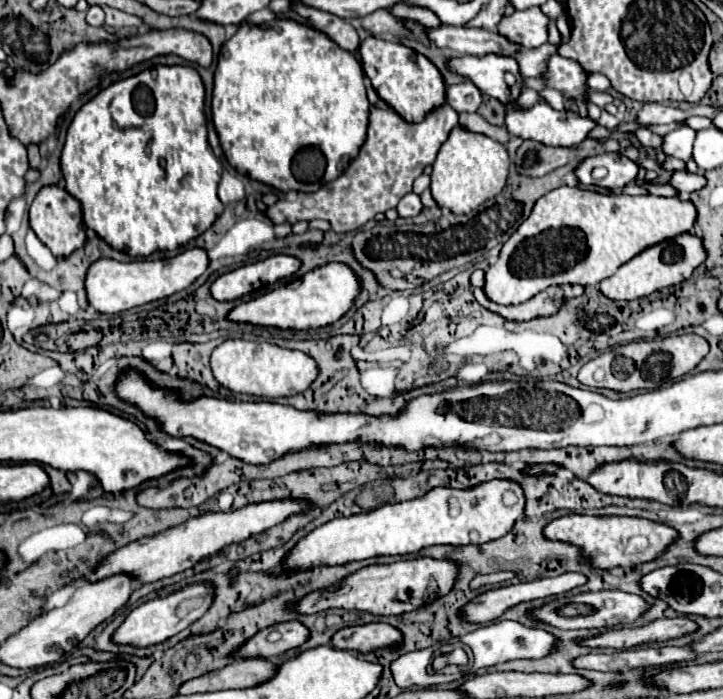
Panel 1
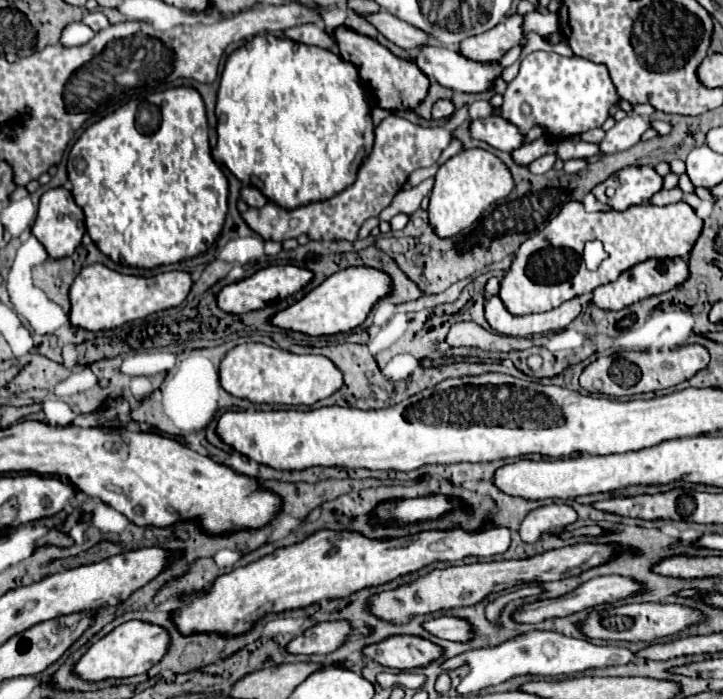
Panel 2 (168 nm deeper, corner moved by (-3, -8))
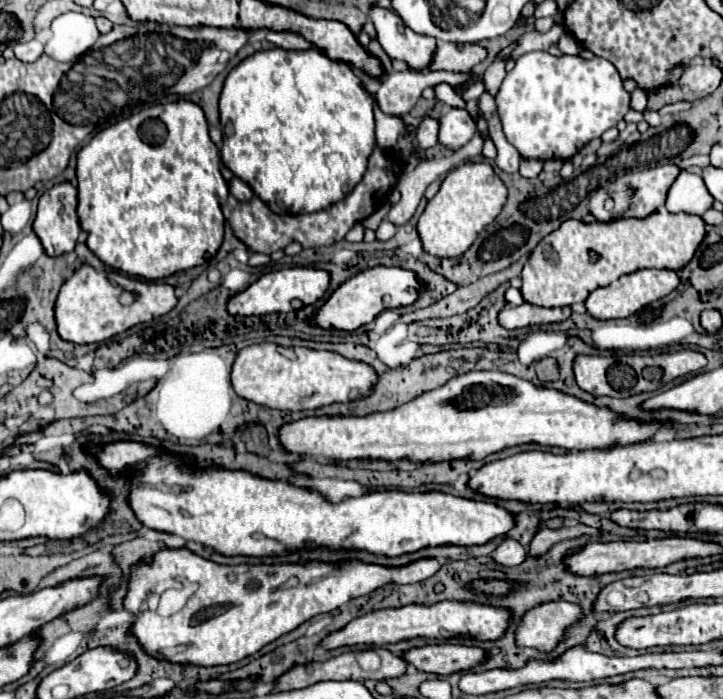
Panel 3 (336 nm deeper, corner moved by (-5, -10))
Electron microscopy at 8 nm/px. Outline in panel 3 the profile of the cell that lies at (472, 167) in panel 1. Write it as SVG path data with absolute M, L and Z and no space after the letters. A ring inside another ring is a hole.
M466 161L452 169L440 185L440 191L434 199L428 201L424 213L418 221L418 233L428 251L434 257L456 257L470 247L470 243L478 237L478 233L496 219L498 211L506 203L508 189L502 179L494 173L488 163L472 163Z

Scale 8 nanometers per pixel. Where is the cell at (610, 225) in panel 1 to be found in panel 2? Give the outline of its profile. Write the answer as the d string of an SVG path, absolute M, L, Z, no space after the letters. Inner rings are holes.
M568 201L562 211L534 237L524 241L516 251L510 271L500 285L500 299L514 315L550 311L572 297L594 291L646 259L686 257L702 231L702 219L694 209L680 201L666 207L652 203L632 205L626 211L588 213L582 203ZM600 239L606 245L608 259L596 271L588 271L582 261L586 241Z

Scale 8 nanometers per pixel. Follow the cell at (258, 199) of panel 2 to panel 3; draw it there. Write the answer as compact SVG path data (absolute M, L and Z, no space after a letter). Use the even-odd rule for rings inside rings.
M234 177L234 179L230 181L230 193L232 193L240 203L246 203L246 201L250 201L250 199L254 197L252 189L250 189L246 183L242 183L238 177Z

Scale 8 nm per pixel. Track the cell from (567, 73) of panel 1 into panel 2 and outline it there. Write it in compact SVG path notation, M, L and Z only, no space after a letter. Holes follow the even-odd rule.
M534 51L520 61L518 75L506 87L502 117L516 125L522 135L538 125L546 135L562 141L602 127L610 117L610 109L616 99L618 93L606 65L592 63L576 55L562 57L558 53Z

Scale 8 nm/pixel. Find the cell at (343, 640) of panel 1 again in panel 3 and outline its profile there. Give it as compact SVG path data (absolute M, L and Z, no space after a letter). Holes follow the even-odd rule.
M454 643L444 645L424 645L408 649L400 655L408 665L414 665L420 671L436 673L436 675L450 675L456 671L468 671L484 661L486 653L478 647L464 647Z

